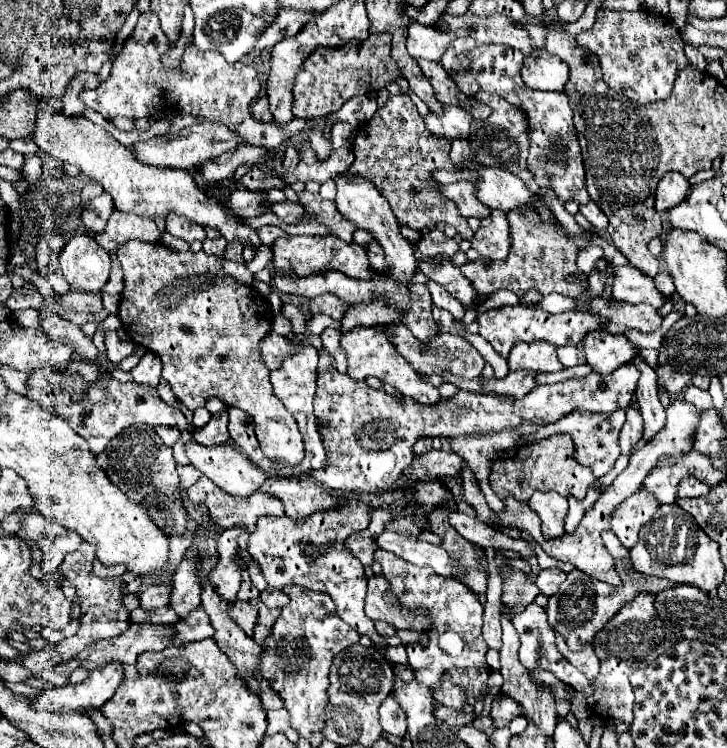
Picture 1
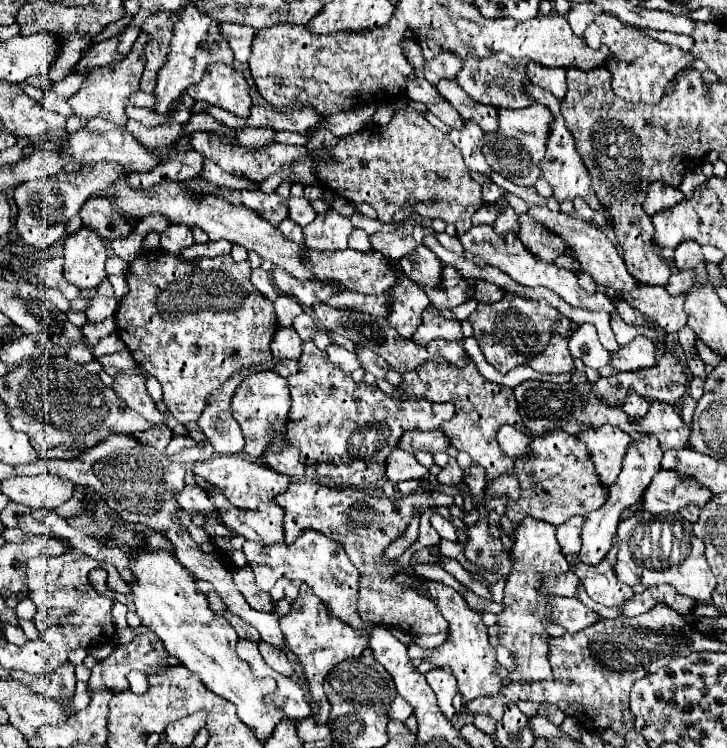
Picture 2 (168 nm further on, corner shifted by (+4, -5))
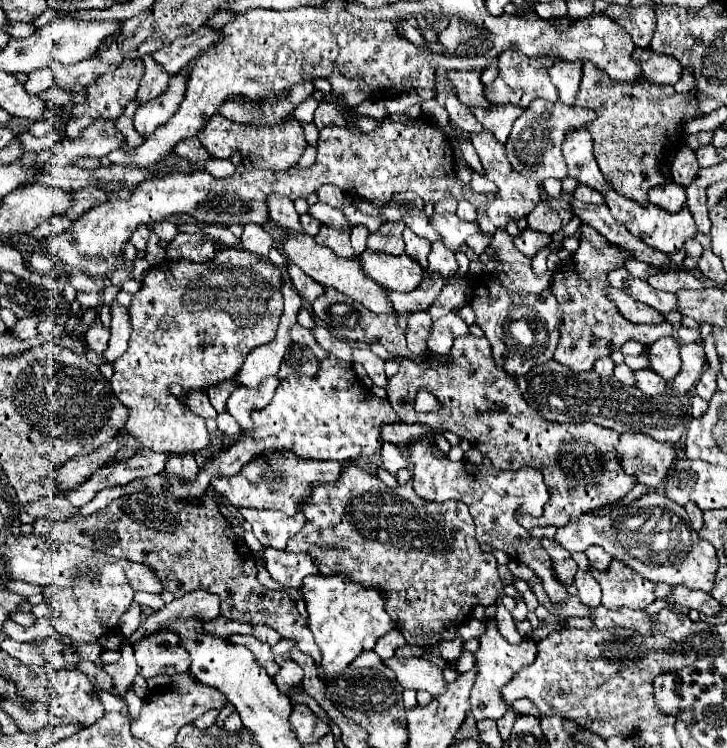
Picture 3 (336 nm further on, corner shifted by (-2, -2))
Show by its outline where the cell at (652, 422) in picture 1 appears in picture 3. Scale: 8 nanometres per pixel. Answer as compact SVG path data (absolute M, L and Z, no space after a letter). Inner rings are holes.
M591 546L585 554L587 554L587 558L589 558L589 562L591 562L591 566L593 566L595 570L599 570L599 572L607 572L607 570L609 570L613 558L611 558L603 548Z

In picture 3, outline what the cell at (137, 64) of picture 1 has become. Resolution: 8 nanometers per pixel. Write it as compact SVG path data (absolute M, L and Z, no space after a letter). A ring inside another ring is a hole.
M123 62L117 70L99 76L99 78L95 80L95 84L87 86L85 90L87 90L87 94L89 94L89 102L87 102L87 104L77 104L77 106L73 106L71 118L69 118L67 128L65 128L67 138L69 138L69 140L77 138L79 132L85 130L85 128L87 128L91 122L95 122L95 120L117 120L117 118L123 114L125 104L135 98L141 76L143 76L143 62Z

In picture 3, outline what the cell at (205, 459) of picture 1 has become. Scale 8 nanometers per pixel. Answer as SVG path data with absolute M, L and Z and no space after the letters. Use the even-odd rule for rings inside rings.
M265 454L259 456L251 462L247 462L247 466L243 466L243 470L231 478L219 478L219 480L211 480L211 486L229 500L229 504L241 508L271 508L271 510L279 510L287 516L295 516L307 502L307 498L311 496L311 488L313 484L335 484L341 476L343 464L335 464L335 462L323 462L323 460L303 460L297 456L281 456L281 454Z

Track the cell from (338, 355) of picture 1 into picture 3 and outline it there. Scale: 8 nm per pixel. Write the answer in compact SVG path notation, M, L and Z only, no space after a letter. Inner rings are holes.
M355 348L353 350L353 362L361 362L363 368L367 370L369 378L373 380L375 386L381 386L381 388L387 388L387 382L389 378L385 376L385 370L383 370L383 360L379 356L375 356L371 350L367 348Z

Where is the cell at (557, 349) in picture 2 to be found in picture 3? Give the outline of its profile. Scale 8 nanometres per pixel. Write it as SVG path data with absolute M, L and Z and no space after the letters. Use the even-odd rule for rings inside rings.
M581 224L581 240L577 252L561 262L551 276L551 292L555 294L563 310L561 338L553 358L573 372L593 370L595 360L611 356L627 340L633 338L635 326L621 316L619 308L605 294L605 288L609 286L609 272L625 268L627 260L633 260L633 254L629 250L611 244L589 224Z

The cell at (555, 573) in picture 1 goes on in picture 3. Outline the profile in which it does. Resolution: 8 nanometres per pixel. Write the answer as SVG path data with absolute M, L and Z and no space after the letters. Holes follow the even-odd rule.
M577 572L575 576L575 586L579 590L579 598L585 606L589 608L597 608L601 604L601 588L597 584L597 580L591 574L585 572Z

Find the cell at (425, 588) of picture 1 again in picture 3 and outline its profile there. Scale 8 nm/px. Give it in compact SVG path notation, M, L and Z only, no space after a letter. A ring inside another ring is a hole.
M487 620L487 632L481 636L481 648L475 652L477 656L477 664L475 668L479 668L479 676L475 678L475 686L473 686L473 694L471 694L471 714L475 716L475 720L483 720L483 718L491 718L491 720L499 720L505 716L505 712L509 710L509 704L503 700L501 688L523 668L529 666L535 656L537 656L537 646L531 638L521 640L519 644L509 644L497 630L495 620Z

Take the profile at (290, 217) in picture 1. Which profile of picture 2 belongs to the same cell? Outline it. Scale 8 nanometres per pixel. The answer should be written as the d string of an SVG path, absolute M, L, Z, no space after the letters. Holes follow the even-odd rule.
M289 197L287 199L287 207L289 207L289 219L301 227L309 225L315 219L315 211L309 205L309 201L305 197L297 199L297 197Z

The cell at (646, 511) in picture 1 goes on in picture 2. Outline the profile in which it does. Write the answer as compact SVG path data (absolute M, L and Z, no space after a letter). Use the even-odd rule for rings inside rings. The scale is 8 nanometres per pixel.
M659 471L643 491L643 499L637 503L637 513L649 511L651 515L677 511L683 505L695 503L703 507L711 499L709 491L697 487L697 483L681 483L673 471Z

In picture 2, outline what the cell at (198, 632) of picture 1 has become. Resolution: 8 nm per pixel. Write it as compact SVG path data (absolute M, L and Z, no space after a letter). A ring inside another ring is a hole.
M147 631L143 635L137 635L131 643L119 645L107 659L99 661L91 669L91 677L87 681L87 689L89 689L89 693L95 693L95 691L111 691L111 693L115 691L115 693L121 693L125 689L129 689L126 676L131 669L139 669L139 671L149 675L151 673L157 673L163 667L178 665L179 663L178 659L167 654L163 643L161 643L161 639L157 639L157 635L153 635L153 631Z

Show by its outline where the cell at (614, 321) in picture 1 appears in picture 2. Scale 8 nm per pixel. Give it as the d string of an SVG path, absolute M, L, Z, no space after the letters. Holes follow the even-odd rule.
M479 225L479 227L471 227L461 237L461 243L475 257L483 259L487 265L493 265L493 267L501 269L513 281L517 281L517 283L521 283L525 287L539 287L539 285L543 285L543 287L551 289L553 293L557 293L571 307L589 309L589 311L607 311L609 315L615 311L615 305L603 293L589 293L583 287L579 287L577 273L573 273L569 269L561 269L561 267L557 267L553 263L541 263L539 259L533 259L533 255L529 255L529 251L523 247L521 239L517 235L513 235L513 231L509 231L505 235L497 235L491 225Z

